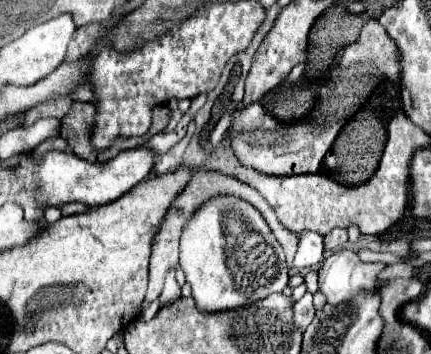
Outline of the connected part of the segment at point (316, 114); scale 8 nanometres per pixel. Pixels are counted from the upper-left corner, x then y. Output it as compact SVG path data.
M368 20L358 36L358 40L350 46L346 46L338 66L330 72L328 80L324 80L318 86L318 96L316 96L316 104L310 110L310 114L306 114L302 120L296 122L278 122L276 118L272 118L270 114L266 114L266 110L262 108L262 104L252 104L244 110L236 110L234 118L232 118L232 126L228 130L230 140L234 144L234 152L238 156L238 160L242 160L242 164L246 164L248 168L256 168L260 172L266 174L276 174L276 176L290 176L290 174L312 174L312 172L320 172L322 160L326 156L326 152L330 150L332 142L336 140L338 132L342 130L342 126L362 108L362 104L372 96L372 92L376 90L380 80L390 80L390 82L400 82L400 54L398 54L398 46L396 42L388 36L388 32L376 22L376 20Z

